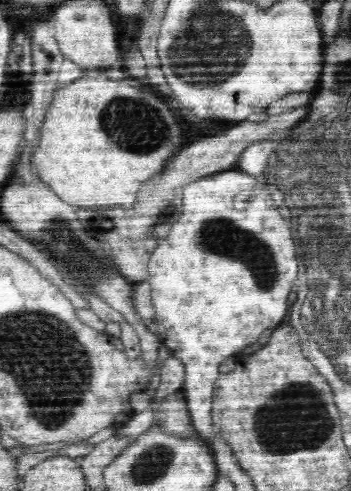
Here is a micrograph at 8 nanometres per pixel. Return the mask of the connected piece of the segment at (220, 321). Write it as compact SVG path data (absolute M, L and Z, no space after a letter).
M235 168L230 169L230 171L226 170L222 171L222 173L216 173L216 175L210 175L210 177L204 177L200 181L193 181L183 189L183 213L180 219L172 226L169 232L170 235L167 235L168 243L166 241L160 242L160 247L152 253L152 259L149 259L150 265L148 265L148 269L150 269L150 273L148 281L155 309L155 315L152 319L158 327L161 342L185 366L182 392L185 395L193 430L208 448L214 447L214 441L218 439L216 437L217 429L212 423L212 395L214 395L214 381L218 377L218 365L226 357L230 357L232 353L246 350L244 347L248 347L254 341L258 341L258 337L264 333L264 329L268 329L268 327L275 329L279 326L282 319L286 317L286 313L288 313L288 304L294 294L294 281L298 279L300 265L297 260L289 222L280 215L279 209L274 203L271 192L267 189L267 184L260 183L252 175Z

